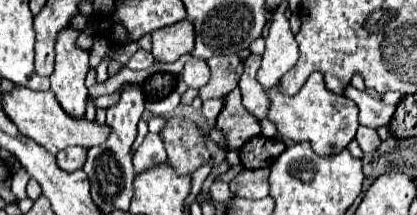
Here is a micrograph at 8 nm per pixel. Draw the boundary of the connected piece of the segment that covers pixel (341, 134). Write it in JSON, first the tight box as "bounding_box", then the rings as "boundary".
{"bounding_box":[268,73,358,157],"boundary":[[[314,73],[302,87],[302,91],[294,97],[286,97],[274,87],[274,91],[268,93],[272,99],[268,119],[272,119],[278,127],[278,137],[292,139],[292,141],[310,141],[312,149],[320,157],[330,157],[340,153],[348,143],[354,139],[358,129],[358,107],[356,103],[350,103],[344,95],[334,95],[326,91],[322,83],[322,75]]]}

